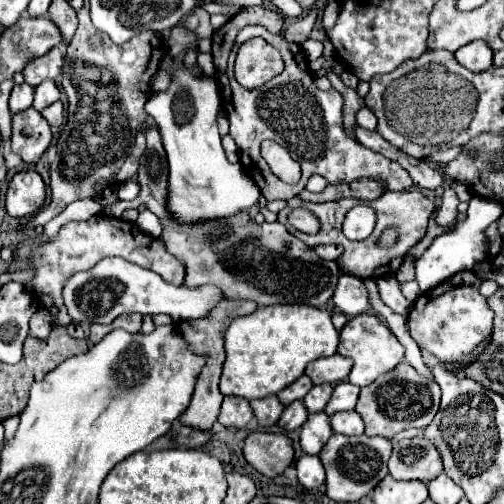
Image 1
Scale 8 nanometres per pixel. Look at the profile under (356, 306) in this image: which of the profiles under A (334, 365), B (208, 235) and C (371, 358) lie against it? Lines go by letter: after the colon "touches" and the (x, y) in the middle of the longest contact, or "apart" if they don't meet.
A: apart
B: touches (336, 286)
C: touches (360, 313)

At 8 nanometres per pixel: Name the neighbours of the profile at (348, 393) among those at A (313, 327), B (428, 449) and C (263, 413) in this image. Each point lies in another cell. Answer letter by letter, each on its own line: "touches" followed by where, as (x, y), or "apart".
A: apart
B: apart
C: apart

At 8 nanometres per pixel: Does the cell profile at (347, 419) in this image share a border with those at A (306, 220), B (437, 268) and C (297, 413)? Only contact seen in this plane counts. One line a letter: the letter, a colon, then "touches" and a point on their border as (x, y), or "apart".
A: apart
B: apart
C: apart

